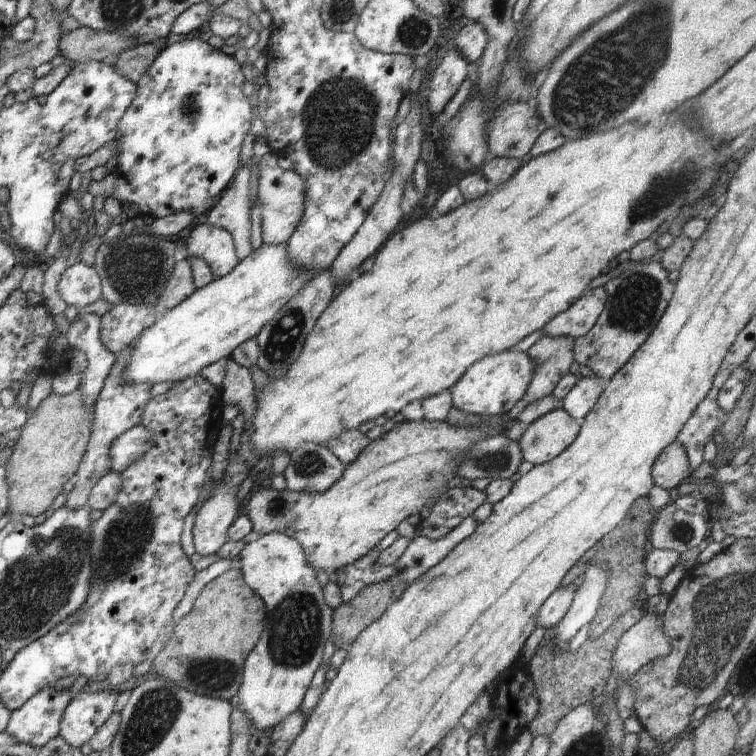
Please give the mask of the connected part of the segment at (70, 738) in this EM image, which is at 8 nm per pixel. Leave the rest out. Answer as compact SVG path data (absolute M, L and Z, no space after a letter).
M113 686L99 692L80 691L64 709L59 735L73 747L90 742L98 728L117 710L119 693L120 688Z

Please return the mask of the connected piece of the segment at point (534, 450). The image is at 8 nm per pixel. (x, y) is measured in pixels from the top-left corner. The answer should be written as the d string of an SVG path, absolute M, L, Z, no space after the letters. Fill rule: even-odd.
M556 409L524 427L519 447L526 462L541 465L554 460L570 446L580 423L564 409Z

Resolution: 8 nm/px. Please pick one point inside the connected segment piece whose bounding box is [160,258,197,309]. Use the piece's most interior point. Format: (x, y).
(180, 286)

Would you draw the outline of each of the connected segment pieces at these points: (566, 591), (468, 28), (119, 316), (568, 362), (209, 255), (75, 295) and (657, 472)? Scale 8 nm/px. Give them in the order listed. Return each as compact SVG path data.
M576 585L560 586L545 601L538 610L536 624L540 628L554 628L566 616L570 610L574 596L576 596Z
M474 21L464 24L452 41L452 47L456 48L462 54L462 58L466 58L469 63L475 63L483 55L486 44L488 44L486 30L482 24Z
M117 304L112 305L100 319L100 342L112 352L122 353L135 338L150 328L158 316L154 313L155 305Z
M543 336L525 352L534 364L532 380L523 396L526 402L550 396L562 376L570 372L575 360L574 340L567 336Z
M205 222L196 226L186 238L187 250L202 258L217 278L230 274L239 263L235 244L228 230L208 226Z
M78 260L58 280L58 294L67 306L83 308L102 298L102 278L95 268Z
M676 440L662 451L662 454L654 461L652 478L656 486L668 491L692 478L683 444Z

